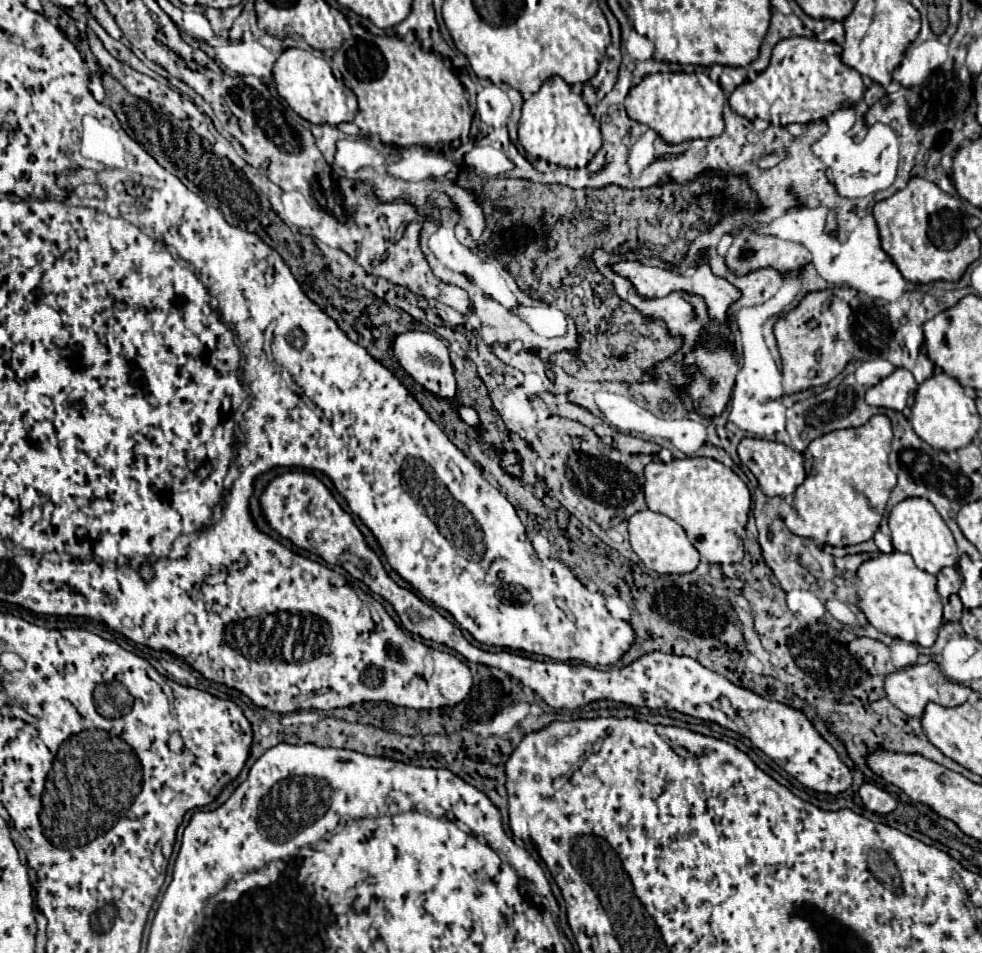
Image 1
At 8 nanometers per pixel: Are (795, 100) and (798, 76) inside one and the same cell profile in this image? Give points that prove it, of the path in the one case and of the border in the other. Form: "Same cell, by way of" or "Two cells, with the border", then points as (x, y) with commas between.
Same cell, by way of (799, 90)

